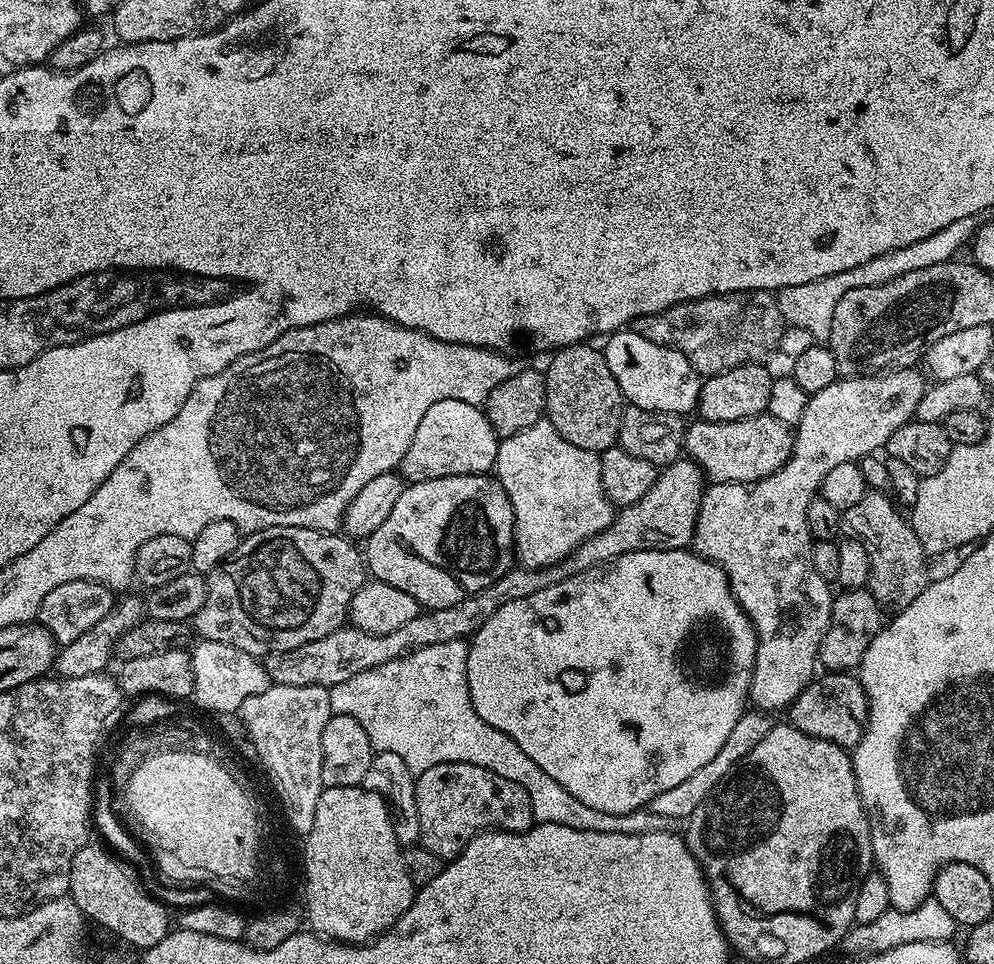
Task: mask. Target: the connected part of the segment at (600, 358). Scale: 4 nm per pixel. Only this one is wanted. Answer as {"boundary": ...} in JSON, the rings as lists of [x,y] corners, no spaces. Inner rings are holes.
{"boundary":[[[591,343],[572,344],[551,353],[552,361],[548,368],[543,369],[546,382],[546,406],[544,407],[546,419],[574,446],[582,450],[590,450],[597,454],[605,452],[619,441],[620,427],[626,401],[618,382],[614,382],[614,374],[610,374],[610,366],[606,366],[606,358],[599,347],[591,348]]]}

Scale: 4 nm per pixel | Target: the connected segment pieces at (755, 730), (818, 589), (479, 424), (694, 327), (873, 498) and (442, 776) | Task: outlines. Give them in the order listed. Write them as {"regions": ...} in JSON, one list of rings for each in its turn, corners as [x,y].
{"regions":[[[[760,710],[745,711],[744,715],[738,718],[738,722],[734,722],[734,730],[730,730],[730,738],[726,738],[722,750],[718,750],[718,754],[714,754],[714,758],[710,758],[710,762],[706,762],[706,766],[694,770],[694,774],[690,774],[690,778],[678,782],[678,786],[674,786],[671,790],[662,790],[662,794],[658,794],[652,799],[650,810],[654,814],[663,816],[668,822],[672,822],[672,820],[687,821],[688,817],[694,814],[694,810],[698,810],[698,806],[702,806],[702,802],[706,802],[709,794],[716,791],[716,787],[728,777],[730,770],[738,761],[746,758],[746,754],[750,754],[750,750],[754,750],[754,746],[758,746],[758,742],[762,742],[762,738],[766,738],[766,734],[773,725],[773,721],[767,720],[766,717],[768,716]]],[[[900,366],[879,374],[852,376],[849,380],[838,378],[826,386],[826,390],[811,393],[800,423],[794,428],[792,457],[782,468],[755,484],[713,483],[700,500],[700,513],[696,516],[694,529],[695,551],[727,572],[736,601],[742,605],[756,629],[756,665],[750,700],[757,709],[768,712],[774,708],[784,710],[799,698],[804,687],[814,679],[820,643],[830,626],[834,592],[828,589],[831,588],[829,581],[824,580],[810,562],[813,539],[806,526],[806,506],[817,499],[821,482],[834,466],[879,453],[894,430],[915,417],[918,402],[924,396],[926,381],[925,373],[915,372],[914,369],[912,366]]],[[[446,398],[442,402],[434,402],[426,414],[422,414],[422,422],[418,422],[416,436],[412,444],[404,452],[402,476],[405,481],[433,480],[434,478],[446,478],[447,476],[479,476],[493,471],[496,463],[496,450],[498,437],[488,421],[488,413],[483,407],[462,402],[454,398]]],[[[726,292],[719,296],[704,296],[700,300],[689,300],[670,306],[664,312],[643,316],[634,321],[634,331],[650,342],[658,342],[667,348],[677,348],[699,372],[707,378],[716,372],[725,372],[728,368],[737,368],[739,364],[754,364],[763,361],[776,348],[780,335],[786,331],[778,302],[771,292]]],[[[873,490],[865,491],[859,502],[846,510],[846,524],[852,527],[851,535],[861,540],[868,551],[872,576],[868,579],[867,587],[879,604],[891,610],[910,606],[910,602],[914,602],[914,598],[918,598],[918,594],[922,594],[930,583],[929,557],[911,523],[905,517],[904,520],[900,517],[899,510],[887,491]]],[[[450,762],[430,766],[415,777],[419,847],[441,858],[455,858],[480,833],[489,830],[524,832],[533,827],[530,794],[518,782],[509,782],[482,766]]]]}

